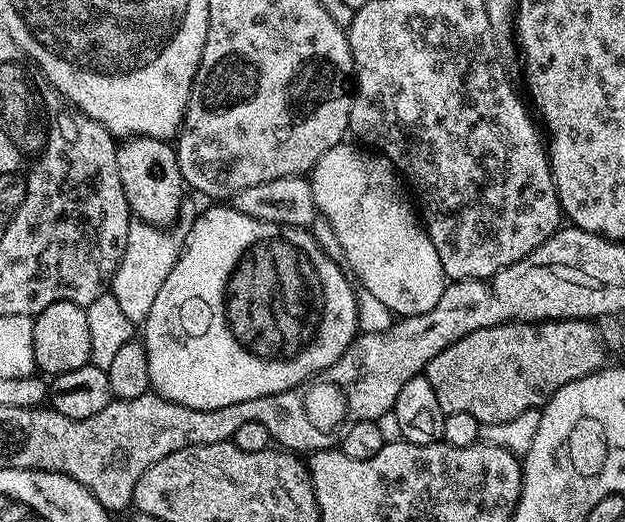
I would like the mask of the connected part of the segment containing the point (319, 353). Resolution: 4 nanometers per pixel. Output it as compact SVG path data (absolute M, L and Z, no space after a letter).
M233 206L204 209L195 218L186 240L184 236L176 266L172 266L172 274L168 274L164 286L160 286L160 294L156 294L156 302L152 302L152 310L144 325L146 331L144 343L148 354L151 389L157 395L180 406L188 406L196 410L216 410L220 406L232 406L232 402L248 402L248 398L264 398L268 394L278 394L292 386L302 384L311 376L317 376L345 354L354 337L360 332L356 288L350 285L349 279L351 280L351 277L344 271L343 265L333 261L321 249L310 230L252 218Z

